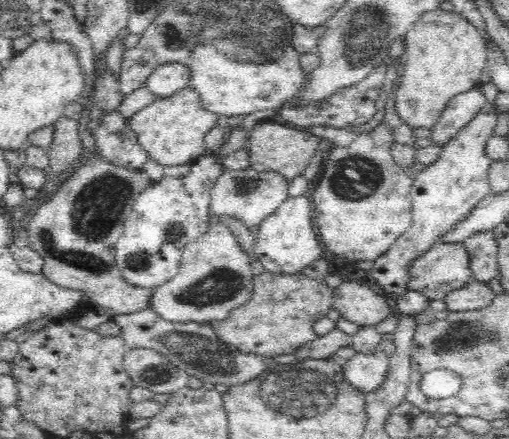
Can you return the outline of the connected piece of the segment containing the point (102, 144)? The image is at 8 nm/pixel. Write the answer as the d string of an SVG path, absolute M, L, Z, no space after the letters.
M117 110L107 112L95 128L96 147L104 160L124 170L142 170L149 154L130 129L128 119Z

